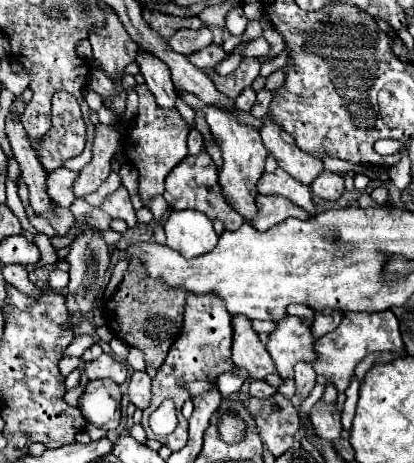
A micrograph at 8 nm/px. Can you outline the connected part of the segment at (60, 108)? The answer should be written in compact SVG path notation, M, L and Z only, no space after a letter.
M56 92L52 98L52 130L38 144L32 144L46 172L62 166L62 160L74 158L84 150L86 124L80 106L70 92Z

